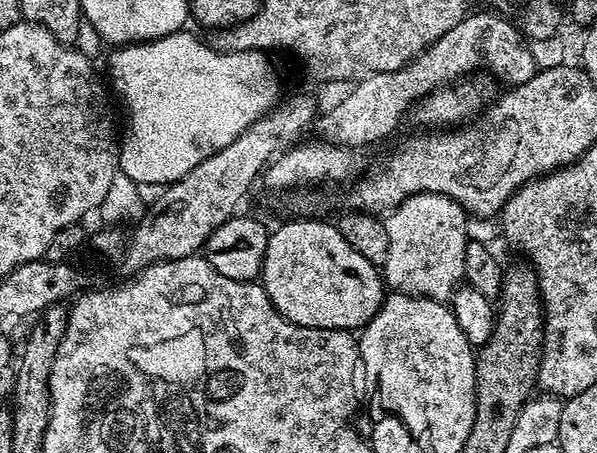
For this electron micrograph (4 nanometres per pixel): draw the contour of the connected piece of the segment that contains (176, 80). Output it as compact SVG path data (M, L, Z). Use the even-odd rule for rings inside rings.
M188 29L175 31L172 35L167 35L161 39L153 39L150 43L129 43L117 46L113 50L116 52L113 53L112 60L108 63L108 75L112 78L113 88L111 87L111 90L113 92L116 90L124 98L124 107L128 110L129 121L132 122L132 128L125 135L123 132L122 142L120 143L120 171L139 185L145 185L145 183L160 183L159 185L177 183L182 177L186 177L186 173L190 173L190 169L194 169L194 165L202 165L202 161L206 161L206 157L226 149L226 145L230 145L230 141L234 141L242 133L246 133L246 129L250 129L250 125L254 125L254 121L261 119L266 112L271 111L282 99L280 83L276 80L276 71L272 68L271 61L268 60L271 58L265 52L226 52L212 45L207 47L202 40L195 39L190 31Z

